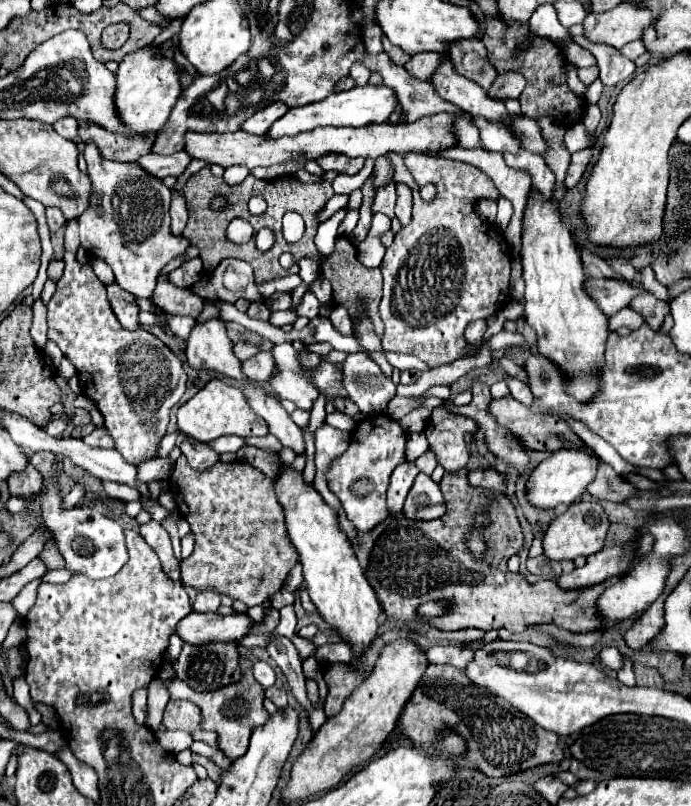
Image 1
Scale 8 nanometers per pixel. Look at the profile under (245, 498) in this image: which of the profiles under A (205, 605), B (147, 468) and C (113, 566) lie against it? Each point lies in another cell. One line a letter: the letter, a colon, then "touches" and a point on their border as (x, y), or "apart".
A: touches (210, 590)
B: touches (171, 470)
C: apart

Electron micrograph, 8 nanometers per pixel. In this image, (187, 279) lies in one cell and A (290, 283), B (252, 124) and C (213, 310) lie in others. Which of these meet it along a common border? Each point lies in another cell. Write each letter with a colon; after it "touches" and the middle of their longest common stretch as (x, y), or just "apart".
A: touches (198, 281)
B: apart
C: apart

